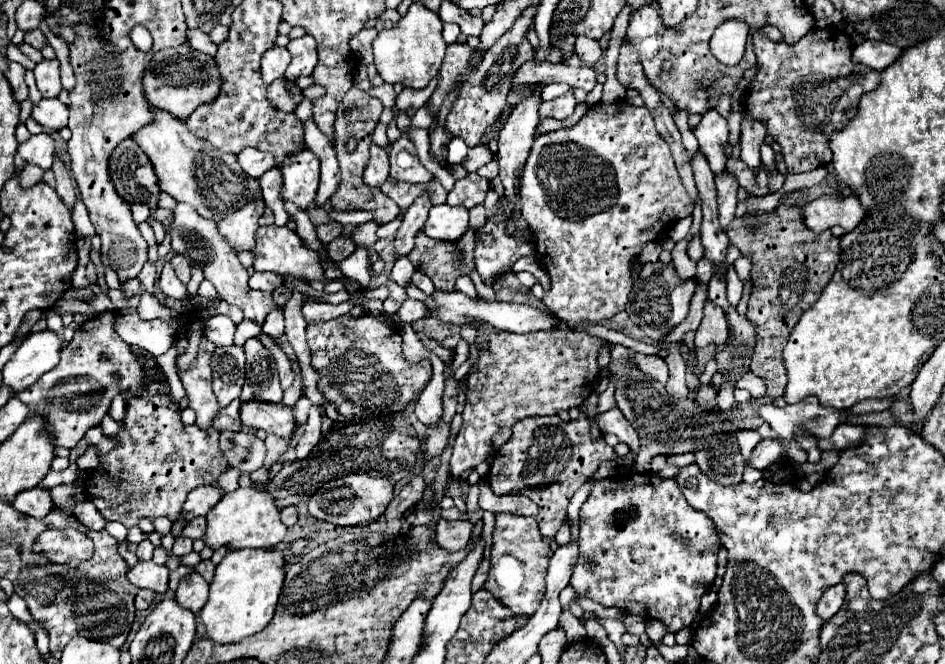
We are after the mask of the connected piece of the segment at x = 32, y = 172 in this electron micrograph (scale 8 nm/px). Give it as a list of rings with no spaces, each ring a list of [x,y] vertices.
[[[25,164],[23,172],[21,172],[21,184],[23,186],[31,186],[31,184],[39,182],[43,178],[43,174],[45,174],[45,170],[39,168],[37,164]]]

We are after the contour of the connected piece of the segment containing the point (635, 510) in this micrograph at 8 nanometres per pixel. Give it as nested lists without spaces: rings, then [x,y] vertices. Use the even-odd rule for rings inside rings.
[[[635,472],[635,484],[631,486],[629,476],[611,476],[597,480],[581,506],[579,560],[569,586],[573,586],[577,596],[591,598],[603,606],[613,606],[633,616],[657,618],[675,634],[695,620],[699,600],[715,580],[719,548],[721,542],[713,520],[687,504],[673,478]]]

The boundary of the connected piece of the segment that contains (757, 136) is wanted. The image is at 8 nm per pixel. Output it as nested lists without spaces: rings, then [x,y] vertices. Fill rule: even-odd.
[[[745,114],[741,122],[741,160],[753,170],[759,172],[761,168],[761,156],[759,146],[765,140],[765,126],[759,120],[753,120],[749,114]]]

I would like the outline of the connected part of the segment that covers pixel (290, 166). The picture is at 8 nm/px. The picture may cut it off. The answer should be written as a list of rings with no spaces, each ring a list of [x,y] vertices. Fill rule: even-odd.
[[[303,148],[301,154],[283,162],[281,172],[281,200],[293,202],[299,210],[307,210],[309,204],[315,200],[315,192],[319,186],[319,160],[311,156],[307,148]]]

